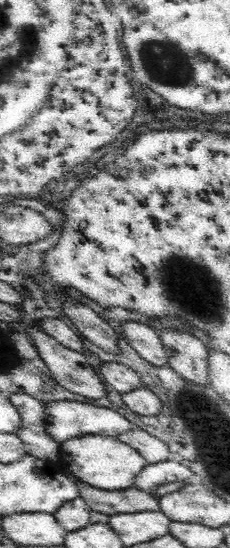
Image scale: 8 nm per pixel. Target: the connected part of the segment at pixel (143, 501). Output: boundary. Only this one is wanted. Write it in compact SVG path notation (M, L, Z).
M79 482L77 486L79 495L87 502L91 511L99 511L109 516L142 511L159 511L158 498L134 486L115 491L91 487L85 482Z

